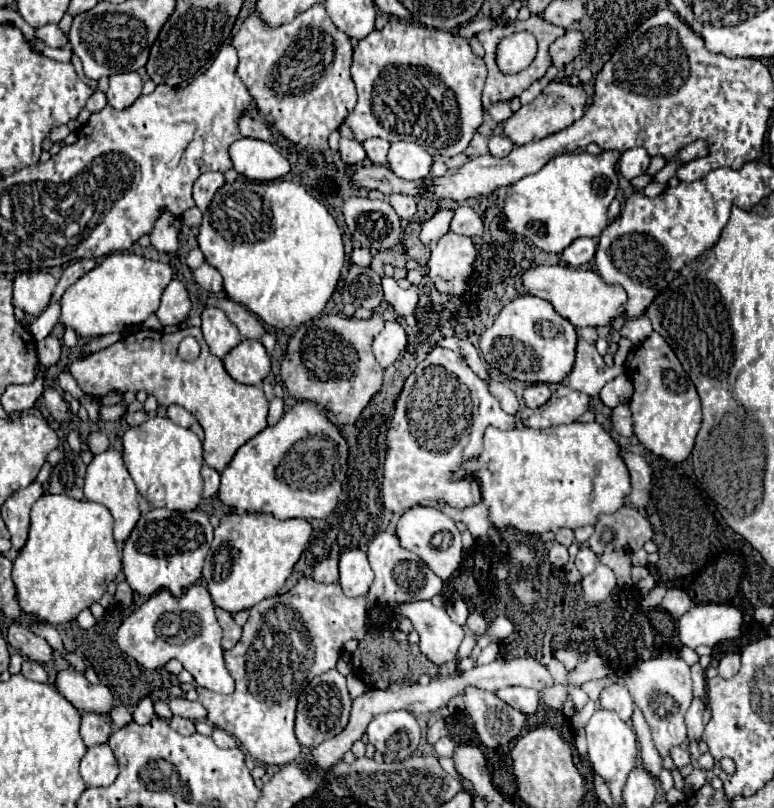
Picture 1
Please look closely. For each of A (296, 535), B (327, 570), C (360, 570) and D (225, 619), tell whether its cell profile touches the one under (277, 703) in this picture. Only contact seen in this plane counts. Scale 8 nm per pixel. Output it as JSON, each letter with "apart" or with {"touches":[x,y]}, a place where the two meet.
{"A":{"touches":[263,599]},"B":{"touches":[324,583]},"C":{"touches":[347,595]},"D":{"touches":[237,641]}}

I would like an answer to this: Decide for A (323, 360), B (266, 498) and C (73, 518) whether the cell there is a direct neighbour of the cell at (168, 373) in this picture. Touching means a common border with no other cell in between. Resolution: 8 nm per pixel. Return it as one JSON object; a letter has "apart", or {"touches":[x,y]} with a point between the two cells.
{"A":"apart","B":{"touches":[240,447]},"C":"apart"}

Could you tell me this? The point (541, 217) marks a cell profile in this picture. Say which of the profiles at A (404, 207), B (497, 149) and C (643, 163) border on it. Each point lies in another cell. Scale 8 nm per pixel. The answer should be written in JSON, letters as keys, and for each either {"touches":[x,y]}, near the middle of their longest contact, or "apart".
{"A":"apart","B":"apart","C":{"touches":[618,162]}}

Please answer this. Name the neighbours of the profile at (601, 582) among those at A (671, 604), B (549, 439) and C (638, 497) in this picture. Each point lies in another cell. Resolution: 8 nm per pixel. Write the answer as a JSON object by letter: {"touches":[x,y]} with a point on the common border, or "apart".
{"A":"apart","B":"apart","C":"apart"}

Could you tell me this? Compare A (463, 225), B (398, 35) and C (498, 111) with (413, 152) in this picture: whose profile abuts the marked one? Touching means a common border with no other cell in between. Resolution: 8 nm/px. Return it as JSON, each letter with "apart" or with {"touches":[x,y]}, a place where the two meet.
{"A":"apart","B":{"touches":[416,143]},"C":"apart"}

